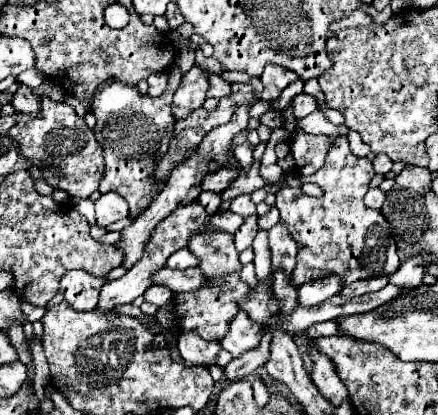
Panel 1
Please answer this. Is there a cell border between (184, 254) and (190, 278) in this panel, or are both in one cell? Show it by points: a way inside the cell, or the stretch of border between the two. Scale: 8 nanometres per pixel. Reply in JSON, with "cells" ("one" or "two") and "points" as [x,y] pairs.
{"cells":"two","points":[[166,268],[177,270],[190,269],[199,266]]}

